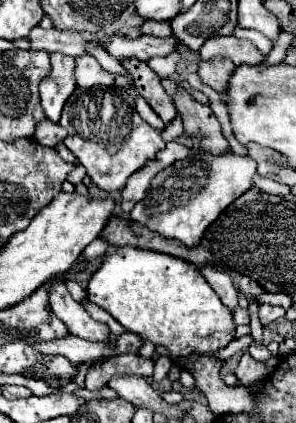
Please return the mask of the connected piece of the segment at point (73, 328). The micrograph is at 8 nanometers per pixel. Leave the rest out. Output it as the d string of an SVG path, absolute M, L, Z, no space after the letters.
M61 276L51 278L51 294L49 306L57 318L61 318L67 330L83 340L91 342L105 342L109 338L109 328L97 320L93 320L87 310L75 302L63 282Z

